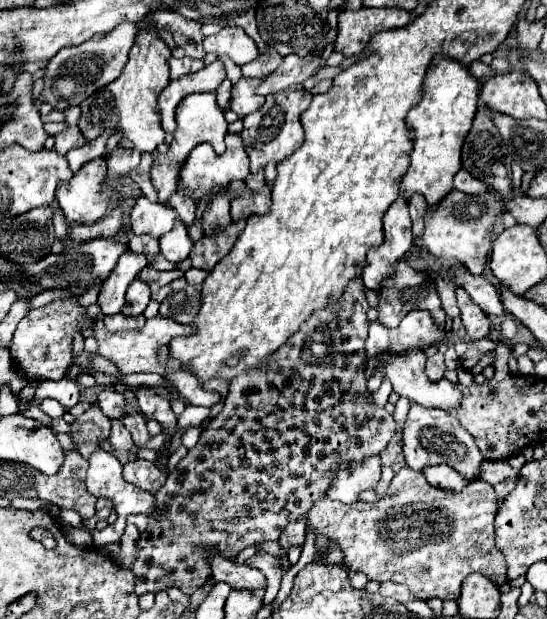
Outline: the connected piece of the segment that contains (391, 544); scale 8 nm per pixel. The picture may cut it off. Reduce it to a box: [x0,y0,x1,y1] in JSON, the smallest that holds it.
[308,467,506,599]

